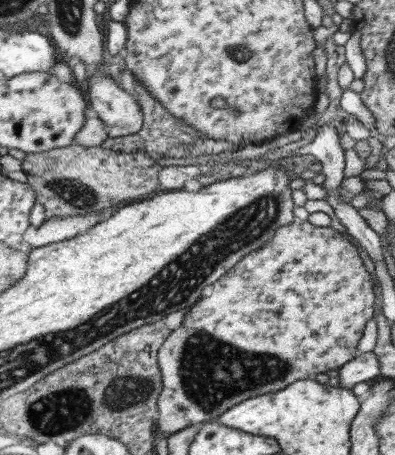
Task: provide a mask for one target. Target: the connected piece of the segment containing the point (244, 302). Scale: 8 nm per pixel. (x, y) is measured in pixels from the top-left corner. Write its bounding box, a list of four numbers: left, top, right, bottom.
[157,220,374,439]

